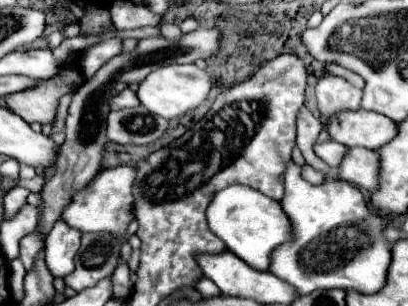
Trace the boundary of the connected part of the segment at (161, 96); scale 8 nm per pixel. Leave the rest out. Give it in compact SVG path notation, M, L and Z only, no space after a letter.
M183 64L183 66L163 66L153 70L137 90L137 98L141 106L151 110L153 114L159 114L163 118L175 118L179 114L185 114L191 108L197 108L211 90L211 78L205 70L197 68L195 64Z

